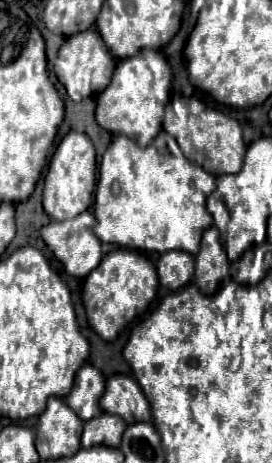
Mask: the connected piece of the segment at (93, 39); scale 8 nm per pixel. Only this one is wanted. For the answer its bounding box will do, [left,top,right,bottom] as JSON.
[53,28,115,102]

